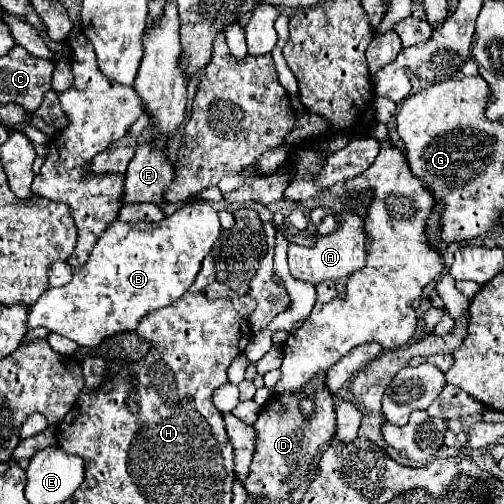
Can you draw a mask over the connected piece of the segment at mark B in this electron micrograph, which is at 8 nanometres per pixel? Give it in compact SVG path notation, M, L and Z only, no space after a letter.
M210 202L186 204L184 208L178 208L172 216L166 216L160 222L124 224L116 220L100 236L86 264L74 274L72 284L60 288L48 288L44 296L40 296L40 300L34 306L30 306L28 330L44 326L48 328L48 332L60 334L64 338L74 340L78 346L88 346L88 348L98 346L104 338L114 336L118 332L136 330L142 316L176 302L192 286L204 256L212 250L218 236L220 236L220 220L218 212L212 208Z

